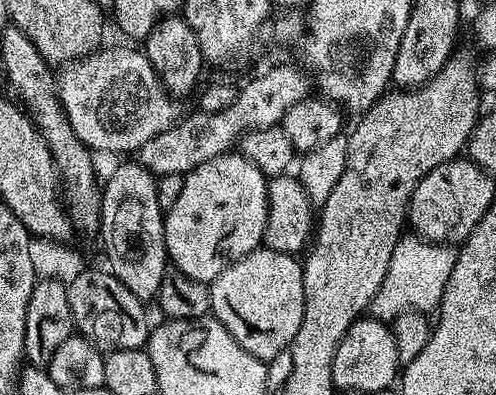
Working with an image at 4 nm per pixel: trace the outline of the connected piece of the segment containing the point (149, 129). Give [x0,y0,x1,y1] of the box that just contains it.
[57,46,180,154]

